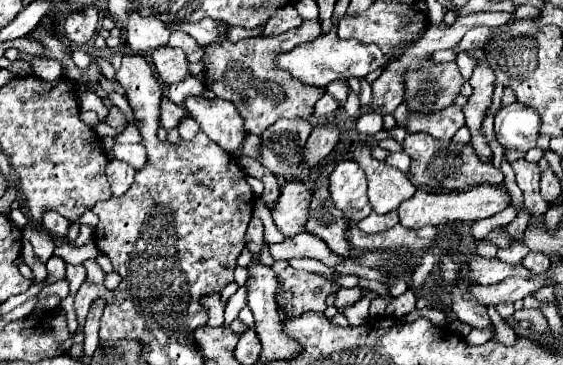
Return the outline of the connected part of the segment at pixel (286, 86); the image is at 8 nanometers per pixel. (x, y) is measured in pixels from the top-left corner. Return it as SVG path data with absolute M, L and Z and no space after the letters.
M303 20L301 26L287 30L279 36L245 38L239 40L237 44L231 44L227 36L221 32L221 40L217 40L217 44L205 46L205 56L203 56L203 60L207 62L205 84L215 92L217 98L235 104L241 118L245 120L245 132L251 134L261 134L277 118L297 118L297 116L309 118L313 104L325 94L325 90L317 86L305 86L299 80L293 80L289 72L273 64L273 56L311 42L319 34L321 34L321 24L317 20Z

